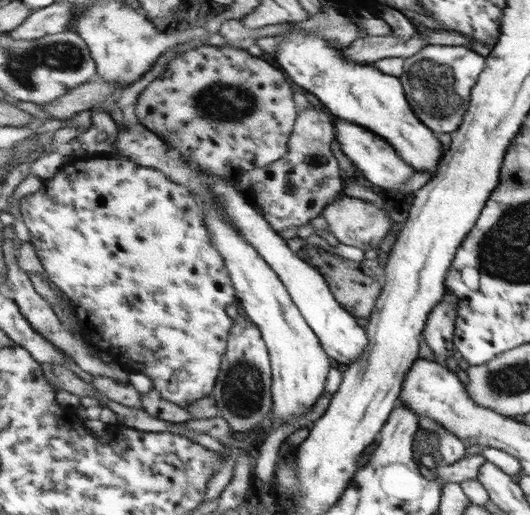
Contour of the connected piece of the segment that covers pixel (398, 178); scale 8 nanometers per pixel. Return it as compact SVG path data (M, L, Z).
M336 120L334 124L336 142L340 150L353 162L357 173L369 182L383 189L393 188L403 192L404 184L417 172L414 166L405 162L397 149L381 135L347 120Z

